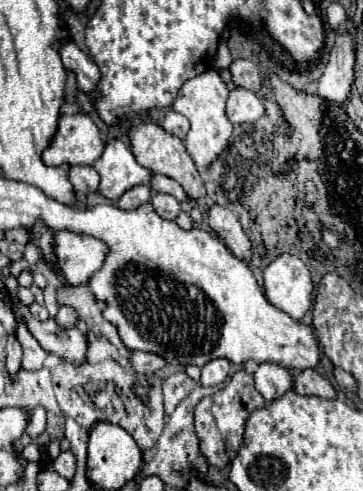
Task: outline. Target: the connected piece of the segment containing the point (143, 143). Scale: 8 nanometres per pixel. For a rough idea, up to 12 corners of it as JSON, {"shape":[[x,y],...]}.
{"shape":[[153,122],[131,130],[131,150],[189,200],[207,196],[183,140]]}

